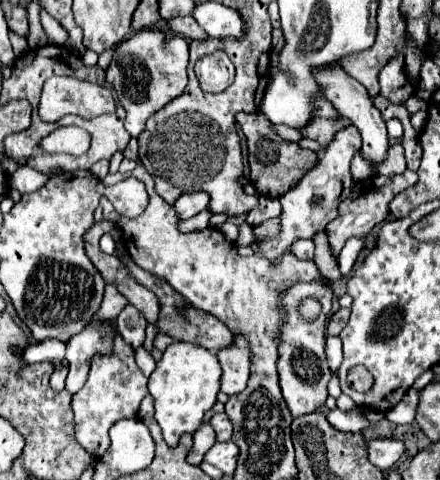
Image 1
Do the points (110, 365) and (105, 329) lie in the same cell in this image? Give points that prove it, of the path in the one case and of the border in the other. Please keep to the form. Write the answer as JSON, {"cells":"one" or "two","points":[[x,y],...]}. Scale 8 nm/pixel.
{"cells":"two","points":[[72,395],[77,394],[84,387],[94,358],[115,354],[115,341],[120,336]]}

